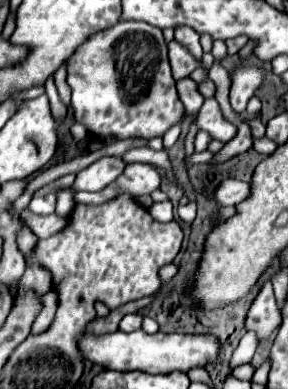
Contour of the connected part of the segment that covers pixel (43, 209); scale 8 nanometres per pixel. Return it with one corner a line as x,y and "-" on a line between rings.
55,192
43,196
43,198
33,198
31,200
31,206
29,210
37,216
47,216
47,214
53,214
55,212

